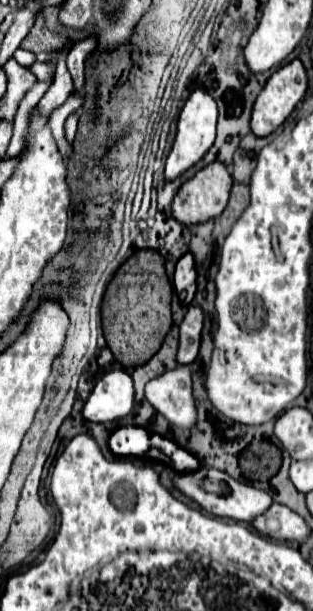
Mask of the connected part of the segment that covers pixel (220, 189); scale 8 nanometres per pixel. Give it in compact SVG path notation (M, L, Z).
M219 161L211 163L211 165L205 165L201 171L197 171L189 181L185 181L179 191L175 193L173 197L173 203L171 203L171 213L173 213L173 219L183 223L183 225L197 225L197 223L205 223L209 219L215 219L223 213L227 201L229 201L229 191L231 191L231 185L233 185L233 179L227 171L227 167Z

